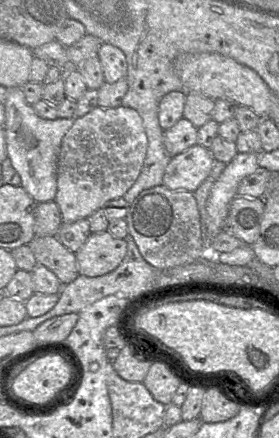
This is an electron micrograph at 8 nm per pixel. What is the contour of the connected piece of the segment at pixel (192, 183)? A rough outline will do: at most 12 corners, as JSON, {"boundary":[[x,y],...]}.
{"boundary":[[195,144],[171,158],[162,185],[195,192],[214,162]]}

